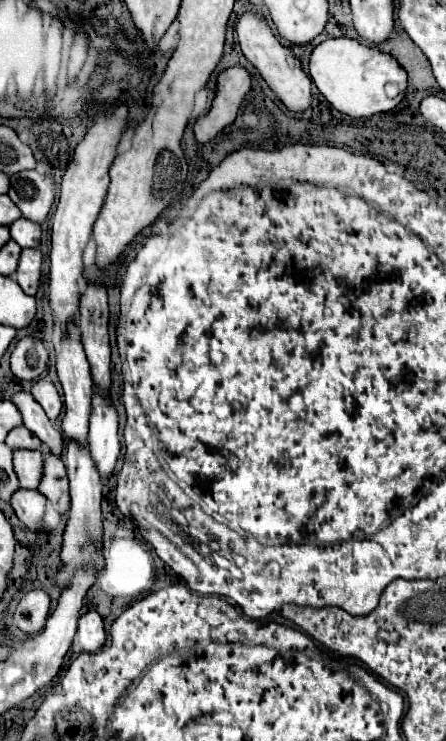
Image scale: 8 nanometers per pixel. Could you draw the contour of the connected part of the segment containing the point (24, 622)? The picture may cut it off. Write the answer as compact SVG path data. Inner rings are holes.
M41 589L29 591L17 605L17 611L13 615L15 625L25 635L39 633L45 627L49 609L51 609L51 597L45 591L41 591Z

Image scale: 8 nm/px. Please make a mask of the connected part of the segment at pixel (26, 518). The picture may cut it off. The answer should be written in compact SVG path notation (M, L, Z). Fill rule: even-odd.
M19 489L11 497L11 507L17 515L17 519L31 531L43 531L47 533L47 527L43 523L43 515L47 509L47 499L39 491Z

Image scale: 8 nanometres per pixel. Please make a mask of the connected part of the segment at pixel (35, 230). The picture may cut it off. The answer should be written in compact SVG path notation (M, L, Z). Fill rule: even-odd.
M17 219L13 225L9 225L11 239L17 241L21 247L39 247L41 241L41 227L29 219Z

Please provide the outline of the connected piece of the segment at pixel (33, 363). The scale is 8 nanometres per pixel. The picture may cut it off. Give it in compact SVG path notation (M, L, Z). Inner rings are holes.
M33 337L21 339L11 353L11 373L21 381L35 381L47 365L45 343Z

